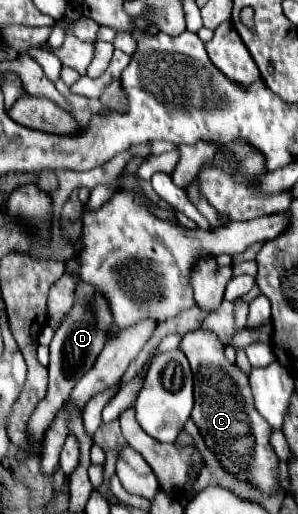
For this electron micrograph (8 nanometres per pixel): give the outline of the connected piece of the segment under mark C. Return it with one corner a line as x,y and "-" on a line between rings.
207,330
187,334
179,348
189,358
193,370
195,406
191,418
201,430
201,436
205,438
209,450
219,458
227,472
249,480
251,484
257,484
263,492
277,492
279,460
269,444
271,426
265,422
265,418
261,418
261,414
253,406
247,376
235,364
229,364
225,360
221,340

